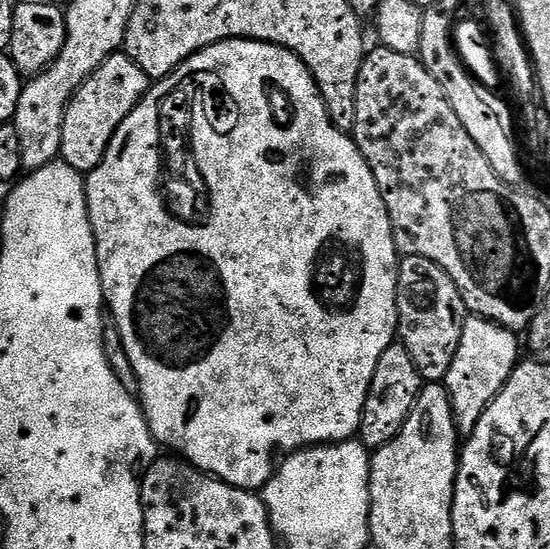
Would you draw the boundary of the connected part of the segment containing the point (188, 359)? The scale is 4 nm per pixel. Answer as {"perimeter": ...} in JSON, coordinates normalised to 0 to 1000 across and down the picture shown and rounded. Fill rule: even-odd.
{"perimeter":[[[440,69],[391,77],[364,93],[364,100],[378,109],[382,124],[418,117],[422,131],[422,208],[393,208],[389,197],[375,197],[371,175],[356,197],[356,259],[364,259],[364,295],[371,295],[371,317],[378,317],[378,332],[385,332],[385,353],[393,353],[393,390],[400,390],[400,397],[393,397],[393,412],[385,412],[385,419],[342,419],[342,412],[320,412],[320,404],[298,390],[298,375],[291,375],[291,361],[284,361],[284,291],[189,288],[178,306],[156,319],[160,399],[175,439],[189,548],[202,585],[222,612],[229,648],[236,648],[236,663],[244,663],[244,678],[251,678],[251,730],[276,796],[293,814],[307,812],[313,818],[307,821],[318,823],[344,849],[355,849],[402,878],[431,885],[435,893],[473,896],[495,872],[495,825],[500,820],[536,823],[569,812],[629,805],[653,792],[662,738],[687,670],[687,656],[695,656],[695,641],[716,627],[715,603],[724,594],[729,464],[720,452],[702,372],[665,291],[645,257],[600,219],[582,162],[542,100],[491,77],[460,77]],[[487,157],[504,157],[531,177],[531,193],[538,202],[525,230],[515,230],[502,217]]]}

